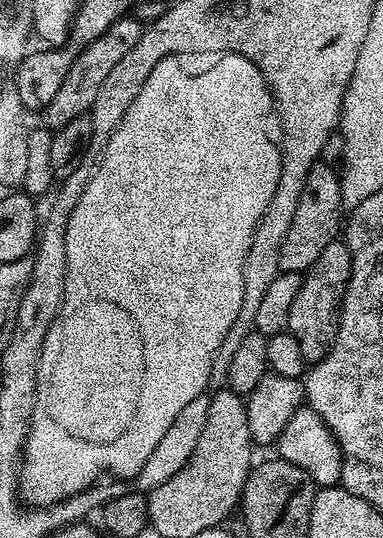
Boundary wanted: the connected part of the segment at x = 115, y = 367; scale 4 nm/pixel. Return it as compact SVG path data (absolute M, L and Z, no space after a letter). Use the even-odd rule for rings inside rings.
M225 53L209 70L204 70L201 74L187 74L180 67L181 59L173 56L164 58L156 65L154 72L150 72L150 76L146 80L146 84L142 88L142 92L138 92L138 96L134 96L134 104L130 104L130 108L126 108L126 116L121 118L116 131L110 136L110 140L104 149L102 160L98 164L98 168L94 172L94 176L90 180L90 184L86 184L86 192L82 192L79 198L75 199L73 210L68 214L68 222L64 225L66 232L66 280L64 281L64 303L60 305L60 315L54 320L54 324L50 328L50 332L46 332L44 343L40 349L40 363L38 364L38 376L36 377L36 403L34 404L34 412L32 413L32 423L28 429L28 439L24 442L22 451L22 461L20 463L20 490L19 497L23 499L29 507L39 507L54 505L63 498L74 496L78 492L95 487L95 482L109 470L116 478L135 479L136 474L146 464L146 460L150 460L150 452L154 452L154 447L158 445L158 440L162 440L162 436L166 436L166 432L170 432L170 428L174 424L174 420L178 420L178 412L182 412L182 408L186 408L186 404L190 404L190 400L197 398L199 394L205 393L209 389L212 380L212 361L218 352L218 348L222 344L222 340L226 340L226 332L230 332L230 324L234 324L234 320L238 320L238 312L242 312L242 272L246 264L246 252L250 252L250 240L254 240L254 232L258 228L258 224L262 220L262 216L266 212L266 208L270 204L270 200L274 196L274 188L278 188L278 176L282 172L282 160L280 159L279 145L268 135L268 126L264 123L264 117L267 114L271 115L274 110L272 100L272 91L268 88L268 82L262 76L262 72L250 60L246 60L240 54Z

